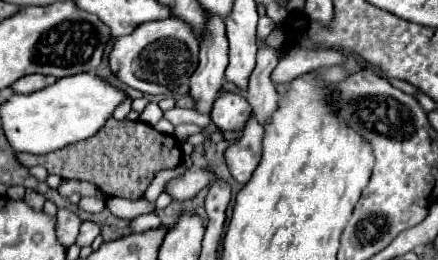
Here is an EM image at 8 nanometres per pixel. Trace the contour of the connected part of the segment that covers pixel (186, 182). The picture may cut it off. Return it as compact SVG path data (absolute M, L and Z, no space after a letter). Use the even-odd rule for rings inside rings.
M188 169L186 173L168 181L164 191L172 197L172 201L186 201L192 199L200 189L208 187L210 181L212 181L210 169Z

